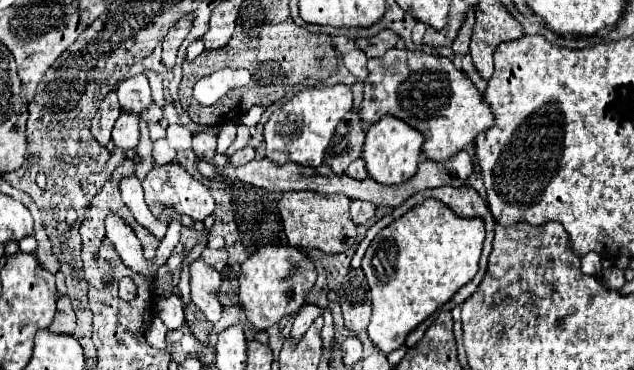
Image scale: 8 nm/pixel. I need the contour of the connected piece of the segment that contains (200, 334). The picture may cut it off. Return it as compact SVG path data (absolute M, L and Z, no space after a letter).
M191 303L187 309L185 309L185 313L187 313L187 325L189 325L189 329L191 329L191 333L201 341L201 343L207 343L207 335L209 335L209 327L211 327L211 323L207 323L207 321L199 321L199 313L197 313L197 309L195 309L195 305Z

